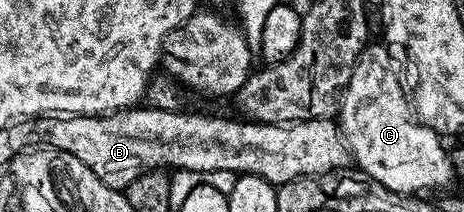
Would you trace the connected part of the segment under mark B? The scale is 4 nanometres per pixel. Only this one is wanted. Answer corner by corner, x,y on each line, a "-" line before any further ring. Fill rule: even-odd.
133,107
107,115
44,115
39,118
38,128
41,142
74,155
79,161
86,163
86,167
90,167
90,171
94,171
94,175
98,175
102,183
121,191
143,173
160,171
165,167
172,171
185,169
202,173
230,171
237,175
261,177
278,187
290,179
317,177
323,173
343,170
347,166
344,164
349,164
350,161
348,146
340,136
339,124
326,117
295,121
292,125
269,125
255,119
231,121
228,117
207,117
204,113
188,112
171,113

